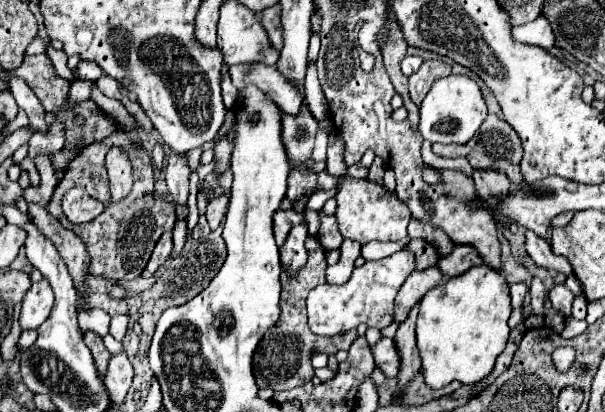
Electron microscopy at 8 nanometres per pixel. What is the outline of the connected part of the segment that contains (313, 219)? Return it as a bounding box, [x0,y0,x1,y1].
[304,210,320,236]

